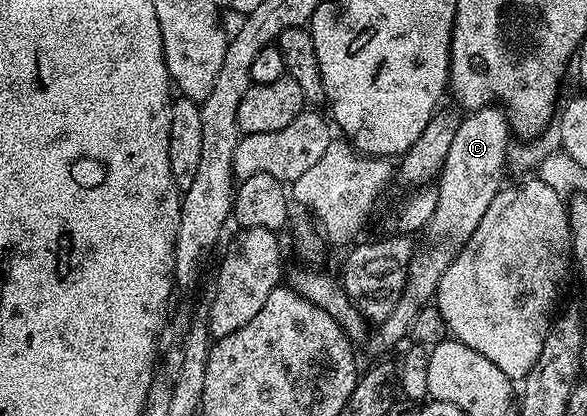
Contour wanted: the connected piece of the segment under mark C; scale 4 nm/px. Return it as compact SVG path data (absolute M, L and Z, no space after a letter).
M486 107L466 112L462 116L459 127L455 131L455 139L451 139L451 148L447 151L447 159L441 168L441 175L435 182L437 190L437 202L435 211L431 215L428 225L423 230L425 236L425 246L418 248L414 252L413 260L409 262L409 274L405 280L405 286L401 292L399 303L393 306L393 311L387 315L387 319L376 326L374 333L367 342L367 350L373 359L381 359L386 356L388 349L393 349L401 340L409 337L412 324L415 323L416 316L422 308L428 306L437 296L439 279L443 279L443 271L457 258L457 253L471 239L475 227L479 227L483 215L487 212L487 207L491 207L491 199L500 193L503 182L506 180L505 156L511 142L511 126L509 118L505 115L505 110L500 107Z

